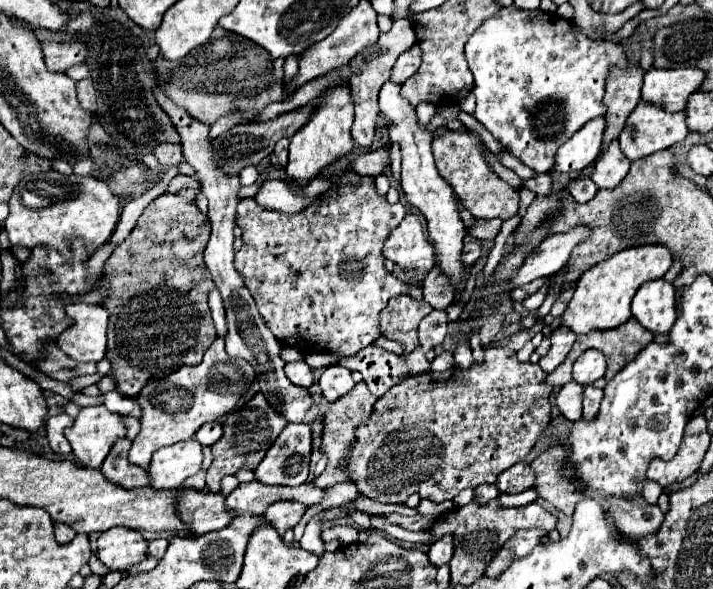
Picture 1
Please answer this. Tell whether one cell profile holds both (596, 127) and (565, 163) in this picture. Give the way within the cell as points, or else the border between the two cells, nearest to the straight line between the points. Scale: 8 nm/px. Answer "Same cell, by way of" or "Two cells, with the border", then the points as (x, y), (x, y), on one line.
Same cell, by way of (580, 144)

